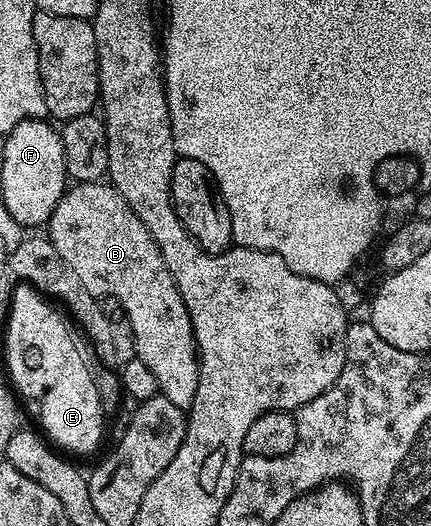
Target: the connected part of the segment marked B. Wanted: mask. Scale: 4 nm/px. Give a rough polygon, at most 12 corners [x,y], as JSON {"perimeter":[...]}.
{"perimeter":[[76,182],[51,244],[116,299],[159,394],[190,409],[193,325],[149,229],[106,182]]}

